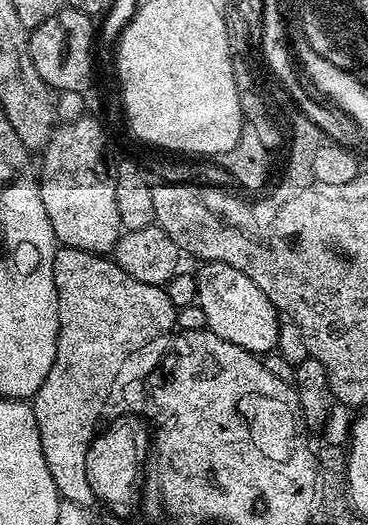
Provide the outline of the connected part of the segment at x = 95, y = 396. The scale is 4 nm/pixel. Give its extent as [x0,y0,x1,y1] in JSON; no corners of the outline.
[32,246,176,508]

